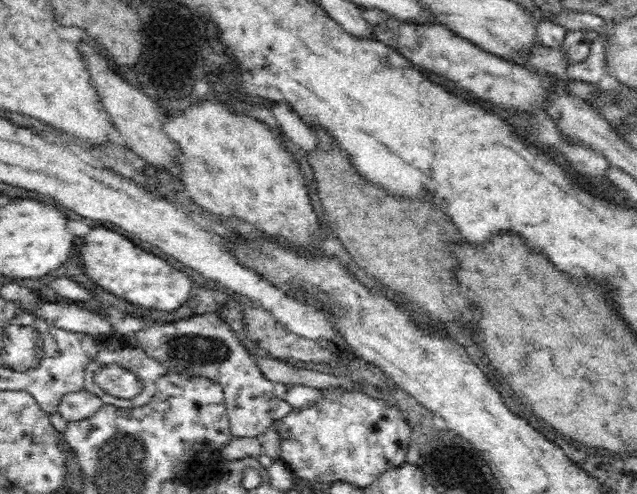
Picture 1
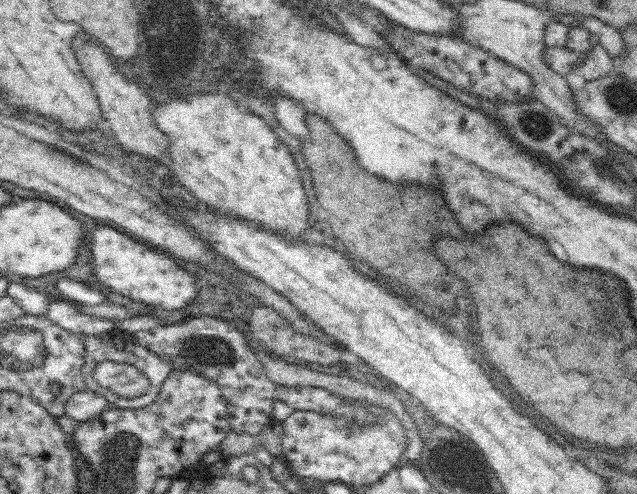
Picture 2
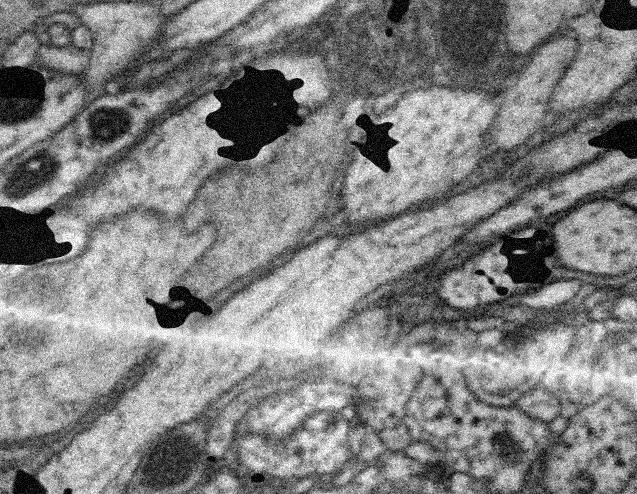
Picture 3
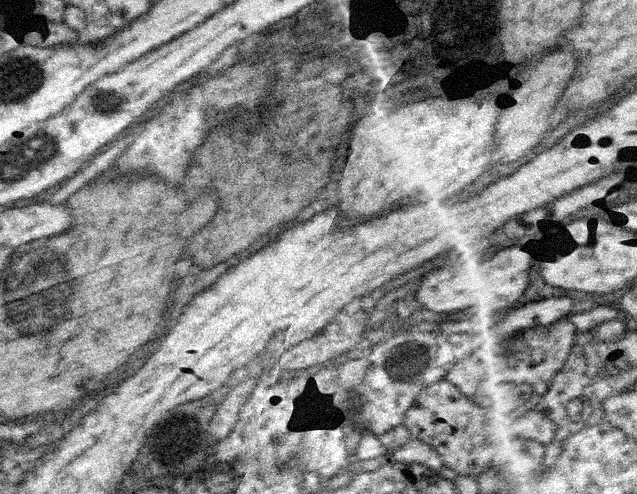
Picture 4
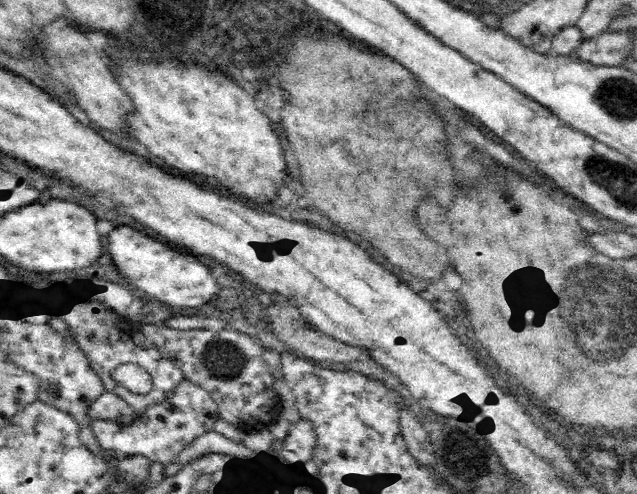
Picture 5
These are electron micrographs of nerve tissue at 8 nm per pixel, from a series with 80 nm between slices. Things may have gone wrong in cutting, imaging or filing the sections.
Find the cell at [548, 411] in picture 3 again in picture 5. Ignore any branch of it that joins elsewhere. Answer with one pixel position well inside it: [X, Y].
[107, 406]

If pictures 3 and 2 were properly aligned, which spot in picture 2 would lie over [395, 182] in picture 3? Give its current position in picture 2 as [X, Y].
[246, 181]

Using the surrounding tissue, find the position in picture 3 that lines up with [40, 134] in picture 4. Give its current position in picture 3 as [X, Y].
[43, 155]

